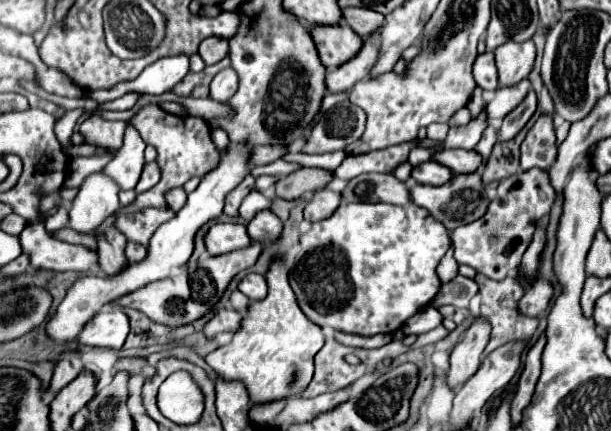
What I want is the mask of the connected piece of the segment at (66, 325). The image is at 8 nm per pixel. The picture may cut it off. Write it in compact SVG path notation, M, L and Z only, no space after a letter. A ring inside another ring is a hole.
M230 145L230 149L226 149L226 153L220 155L220 163L214 171L210 171L208 175L202 177L202 183L198 185L196 191L188 193L188 201L186 205L174 215L174 219L166 221L164 225L160 225L156 229L156 233L152 235L150 243L148 243L148 255L140 261L140 263L128 263L122 271L114 273L114 275L84 275L80 277L66 293L64 301L60 303L56 315L48 321L46 325L46 333L54 339L54 341L72 341L80 335L84 323L88 323L88 317L92 317L92 313L98 313L104 305L108 305L110 301L132 293L152 281L160 281L170 277L170 273L178 267L182 267L192 251L194 251L194 235L196 231L208 223L210 219L218 217L222 213L224 207L224 197L240 183L240 179L244 179L244 175L248 173L248 157L250 157L250 147L248 145Z

